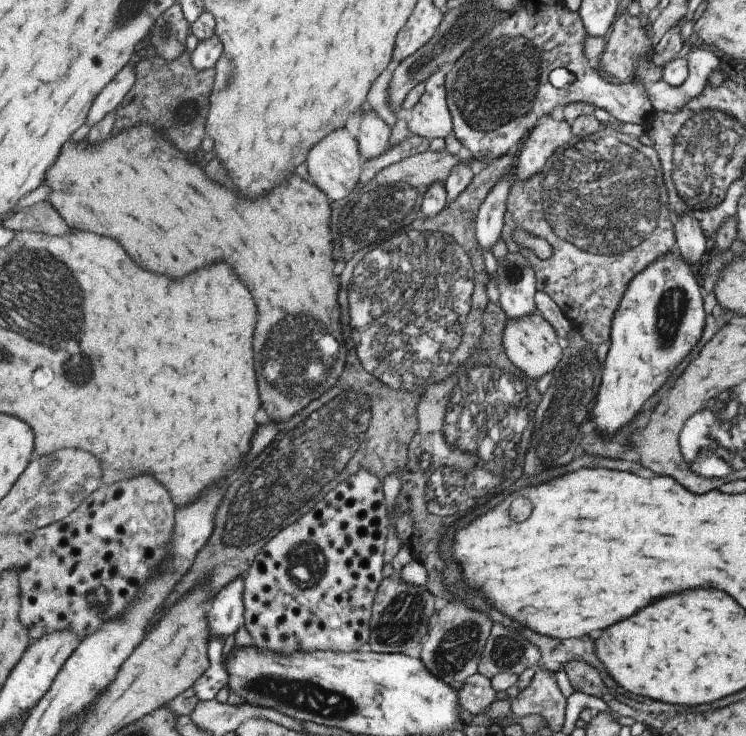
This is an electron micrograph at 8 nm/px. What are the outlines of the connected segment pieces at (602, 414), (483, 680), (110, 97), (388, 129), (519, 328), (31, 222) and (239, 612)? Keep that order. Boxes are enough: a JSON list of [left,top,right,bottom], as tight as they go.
[[591,252,705,434],[457,672,497,716],[87,64,137,124],[357,106,393,164],[505,314,561,380],[3,200,73,236],[209,574,247,640]]

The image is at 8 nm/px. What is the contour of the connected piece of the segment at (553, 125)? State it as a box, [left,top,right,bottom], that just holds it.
[515,118,573,180]

